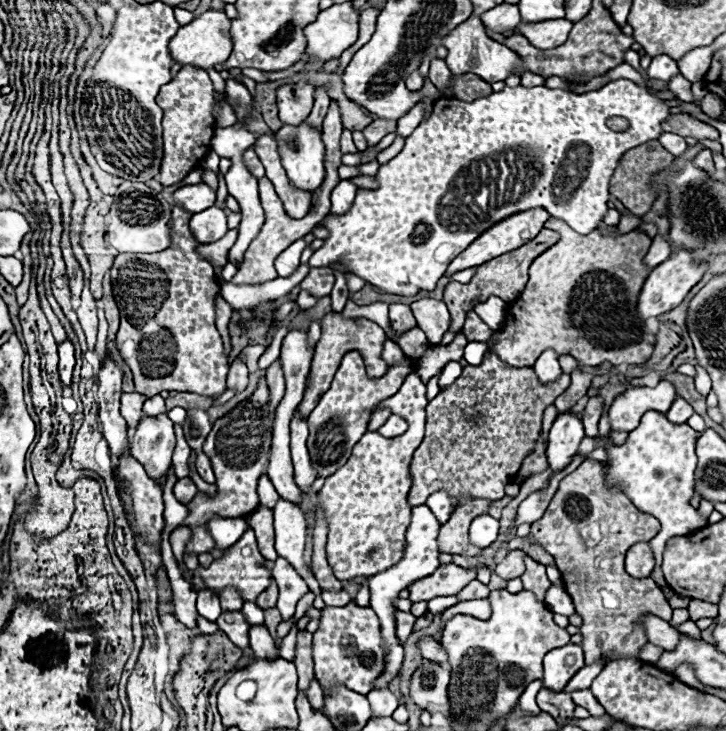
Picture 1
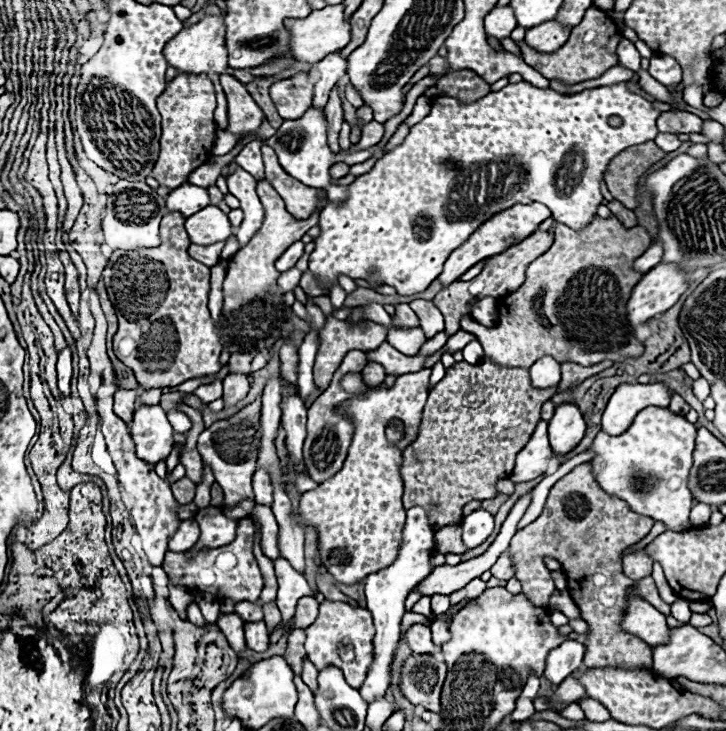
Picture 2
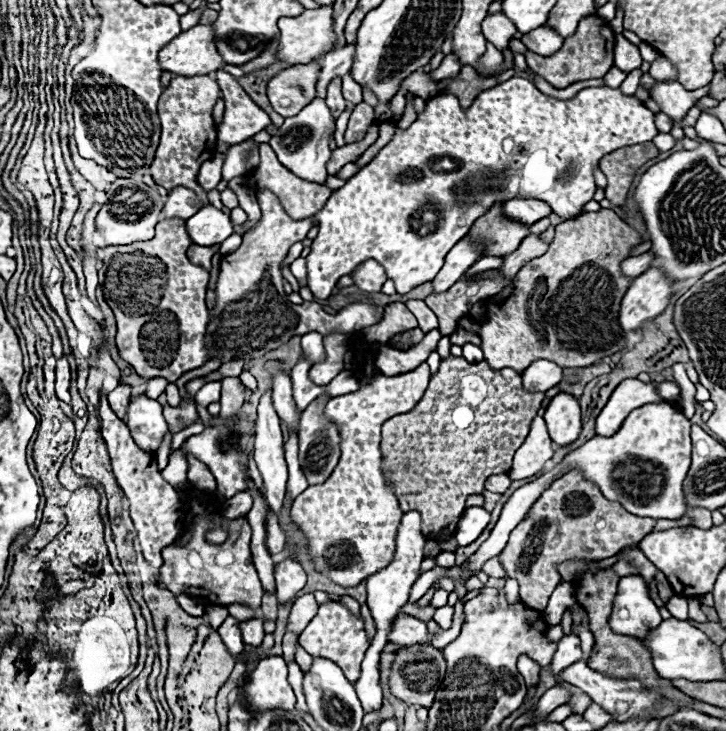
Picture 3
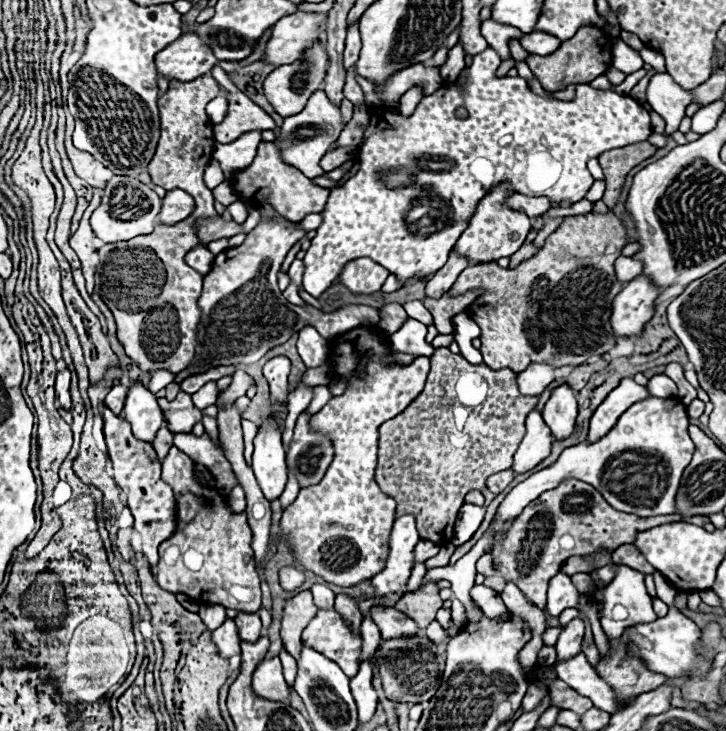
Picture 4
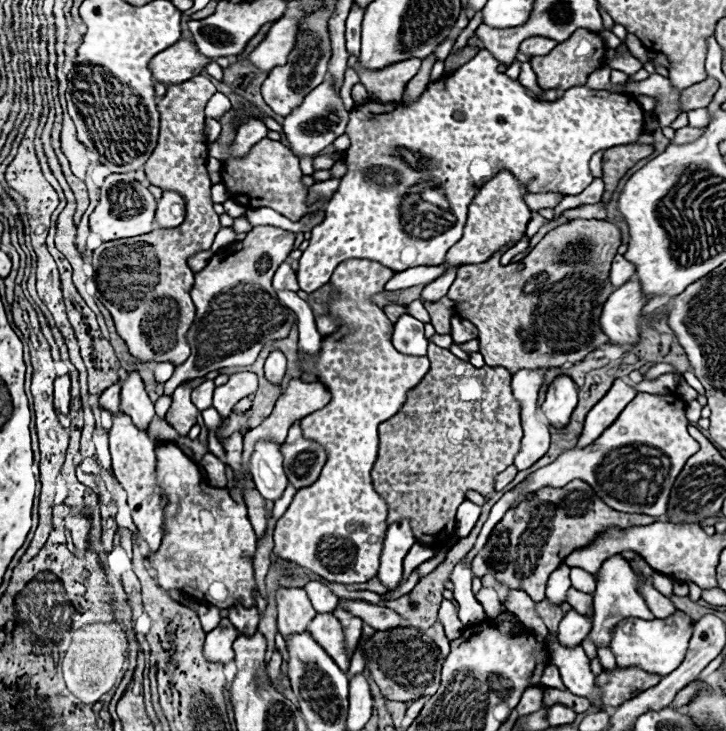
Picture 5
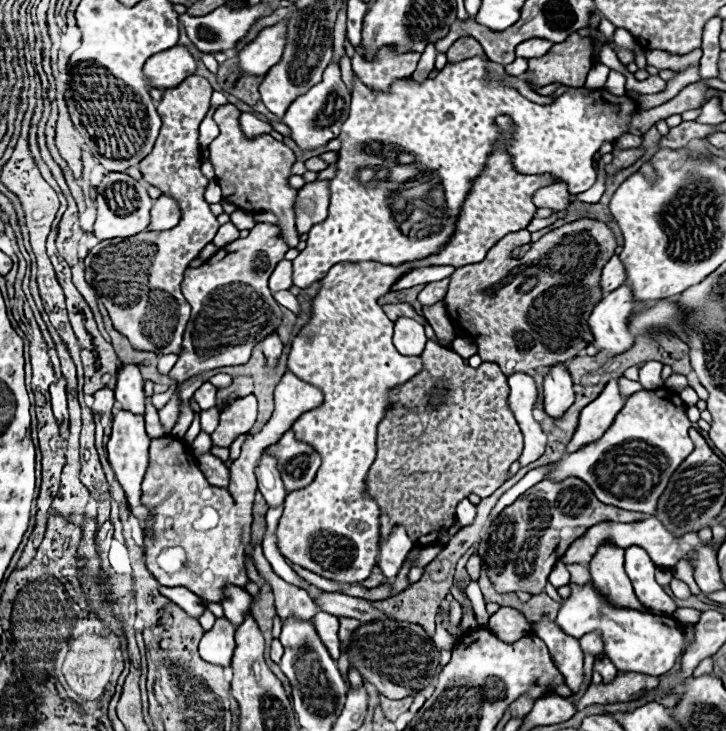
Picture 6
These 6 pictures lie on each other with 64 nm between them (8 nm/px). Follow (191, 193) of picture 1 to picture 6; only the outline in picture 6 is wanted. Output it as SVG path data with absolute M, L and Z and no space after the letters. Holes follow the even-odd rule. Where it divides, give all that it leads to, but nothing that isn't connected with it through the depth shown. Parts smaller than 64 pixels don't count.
M160 196L156 202L154 202L154 206L152 206L152 210L150 210L150 226L148 226L148 230L154 230L154 232L158 232L158 230L170 230L170 228L174 228L178 222L180 222L180 216L182 216L182 212L180 212L180 206L178 206L178 202L172 198L172 196Z

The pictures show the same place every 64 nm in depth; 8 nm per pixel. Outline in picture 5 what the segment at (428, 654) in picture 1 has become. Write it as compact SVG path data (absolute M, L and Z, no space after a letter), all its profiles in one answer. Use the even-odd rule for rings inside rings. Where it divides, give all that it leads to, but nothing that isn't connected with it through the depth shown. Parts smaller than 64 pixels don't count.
M346 600L346 608L362 618L366 624L370 624L376 630L390 630L390 628L410 628L406 624L406 620L402 620L402 616L398 616L396 612L390 612L390 608L386 606L378 606L378 604L370 604L370 602L356 602L356 600Z

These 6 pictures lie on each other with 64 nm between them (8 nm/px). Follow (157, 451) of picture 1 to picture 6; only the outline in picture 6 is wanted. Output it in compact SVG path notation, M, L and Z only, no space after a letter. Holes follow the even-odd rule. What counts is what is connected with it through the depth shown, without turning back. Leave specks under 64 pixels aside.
M128 364L118 372L118 384L116 384L116 402L122 406L122 410L128 410L132 414L144 416L146 414L146 396L144 396L144 380L140 376L140 370L136 364Z

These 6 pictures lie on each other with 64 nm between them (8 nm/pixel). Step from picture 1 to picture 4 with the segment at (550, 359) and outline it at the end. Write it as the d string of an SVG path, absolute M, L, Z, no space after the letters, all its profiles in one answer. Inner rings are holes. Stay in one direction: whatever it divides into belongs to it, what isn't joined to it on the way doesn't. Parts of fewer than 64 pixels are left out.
M530 364L518 374L518 388L526 396L542 394L550 382L554 382L554 366L550 364Z

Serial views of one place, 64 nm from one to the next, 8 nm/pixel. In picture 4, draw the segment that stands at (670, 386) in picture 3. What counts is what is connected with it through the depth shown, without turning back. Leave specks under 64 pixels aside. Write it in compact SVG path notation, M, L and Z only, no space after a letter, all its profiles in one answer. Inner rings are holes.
M664 374L649 379L646 388L652 396L659 398L674 397L678 390L675 382Z

